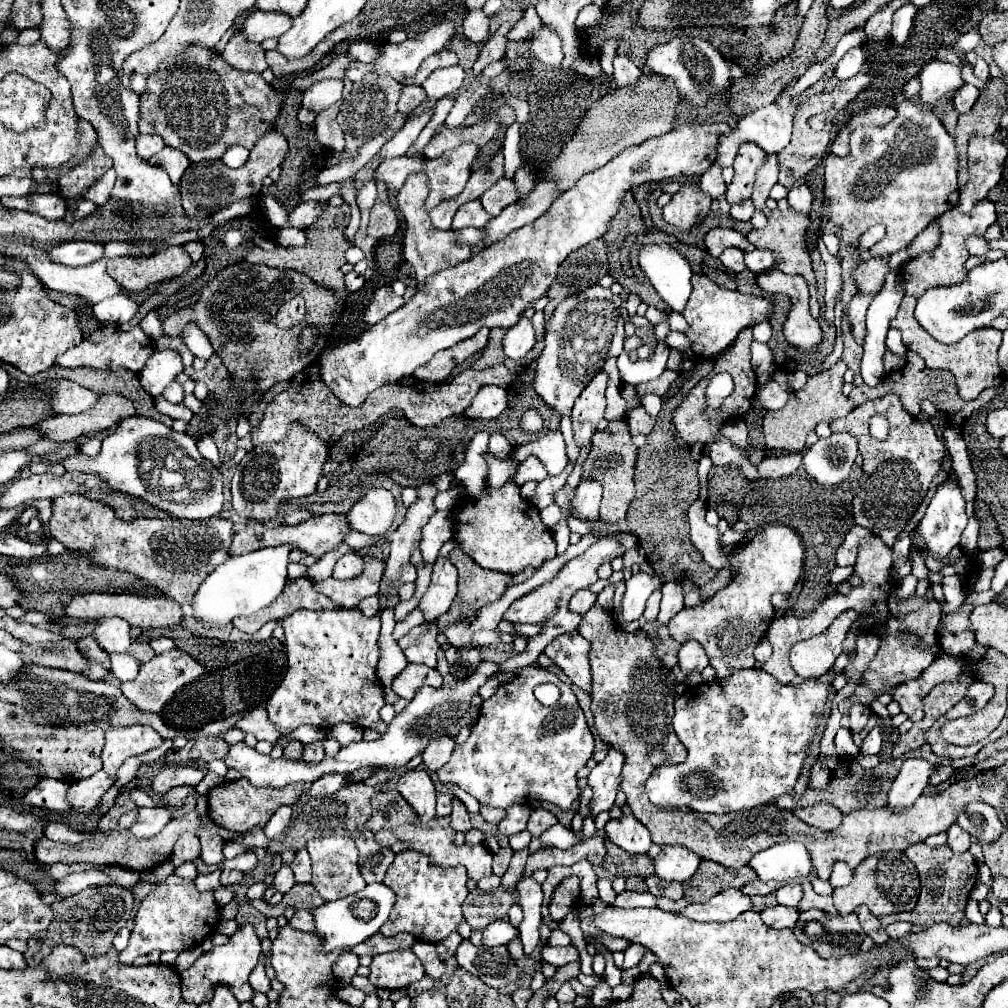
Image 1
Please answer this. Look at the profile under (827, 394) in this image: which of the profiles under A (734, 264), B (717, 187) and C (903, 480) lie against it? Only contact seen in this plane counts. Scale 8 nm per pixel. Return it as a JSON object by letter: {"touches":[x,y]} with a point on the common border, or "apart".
{"A":"apart","B":"apart","C":{"touches":[844,416]}}

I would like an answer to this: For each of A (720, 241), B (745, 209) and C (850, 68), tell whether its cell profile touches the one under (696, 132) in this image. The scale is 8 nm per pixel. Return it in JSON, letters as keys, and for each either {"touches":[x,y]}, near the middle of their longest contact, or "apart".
{"A":"apart","B":"apart","C":"apart"}

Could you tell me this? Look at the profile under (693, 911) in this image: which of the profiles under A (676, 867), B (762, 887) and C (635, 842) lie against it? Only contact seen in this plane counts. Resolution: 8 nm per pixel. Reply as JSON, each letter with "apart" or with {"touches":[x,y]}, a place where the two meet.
{"A":"apart","B":{"touches":[744,894]},"C":"apart"}

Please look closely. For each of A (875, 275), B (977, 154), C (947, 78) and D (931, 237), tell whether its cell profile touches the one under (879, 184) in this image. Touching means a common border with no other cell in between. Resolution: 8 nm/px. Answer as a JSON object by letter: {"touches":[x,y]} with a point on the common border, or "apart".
{"A":{"touches":[880,255]},"B":{"touches":[958,198]},"C":{"touches":[921,103]},"D":{"touches":[920,232]}}

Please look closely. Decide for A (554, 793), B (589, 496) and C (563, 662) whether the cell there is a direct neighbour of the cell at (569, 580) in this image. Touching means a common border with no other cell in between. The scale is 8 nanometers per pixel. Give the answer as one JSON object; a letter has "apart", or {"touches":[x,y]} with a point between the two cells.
{"A":{"touches":[529,665]},"B":"apart","C":{"touches":[557,637]}}

